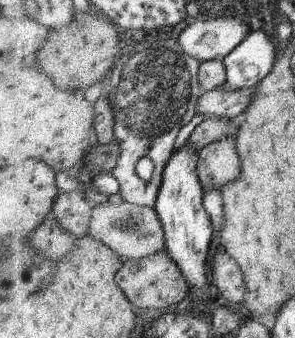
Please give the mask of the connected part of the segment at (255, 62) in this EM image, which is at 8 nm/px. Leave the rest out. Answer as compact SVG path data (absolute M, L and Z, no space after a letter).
M264 29L249 36L225 59L228 72L227 89L258 87L272 71L276 57L274 43Z

